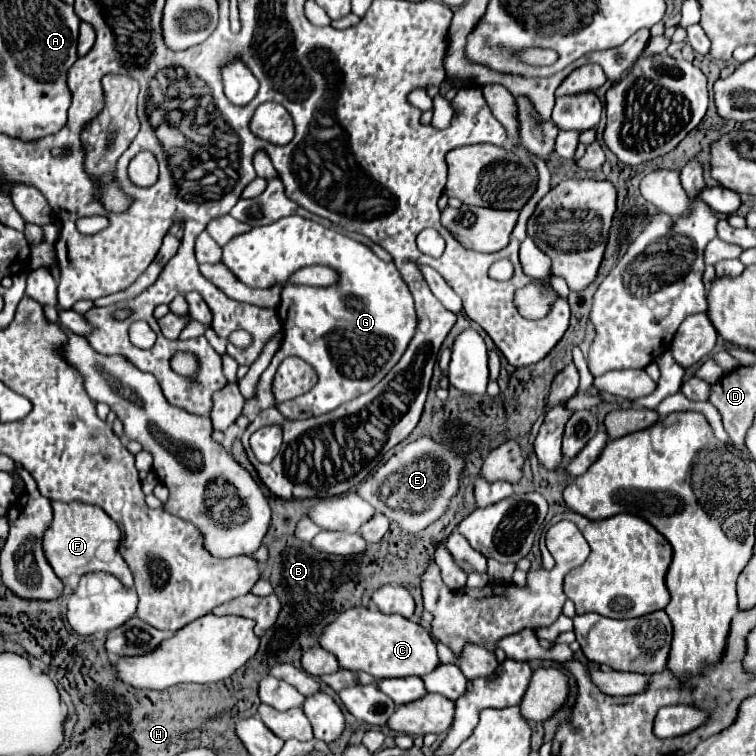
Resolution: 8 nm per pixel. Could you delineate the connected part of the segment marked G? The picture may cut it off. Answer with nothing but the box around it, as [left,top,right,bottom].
[222,215,416,419]

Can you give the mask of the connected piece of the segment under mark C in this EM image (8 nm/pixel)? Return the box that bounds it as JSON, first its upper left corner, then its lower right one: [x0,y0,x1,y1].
[320,607,440,679]

